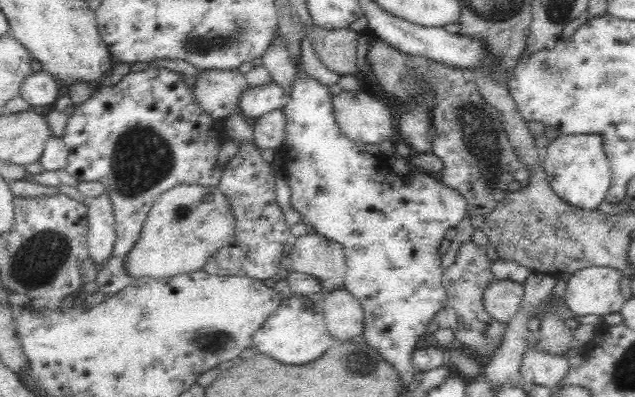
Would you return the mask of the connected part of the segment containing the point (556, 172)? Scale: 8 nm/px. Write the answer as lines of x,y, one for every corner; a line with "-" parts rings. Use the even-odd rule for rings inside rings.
558,134
546,145
543,168
556,196
579,209
597,210
611,184
611,163
599,134

